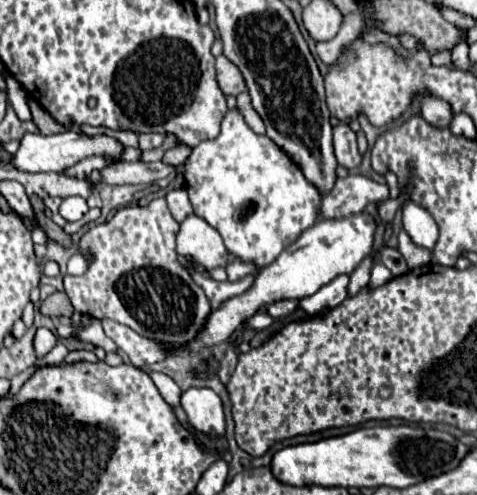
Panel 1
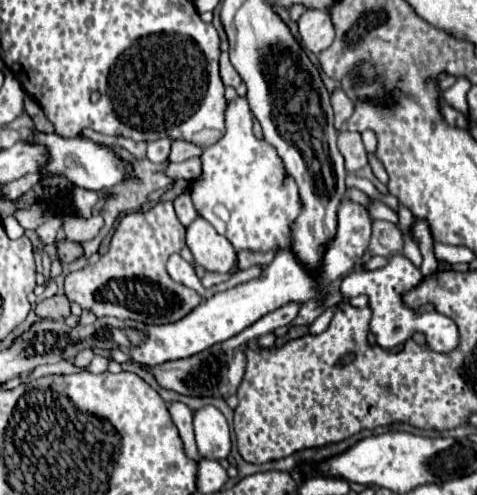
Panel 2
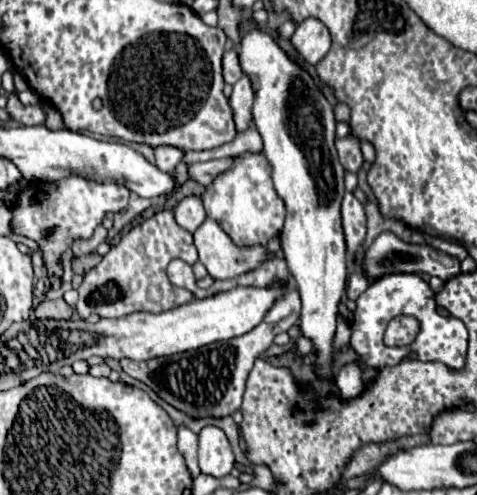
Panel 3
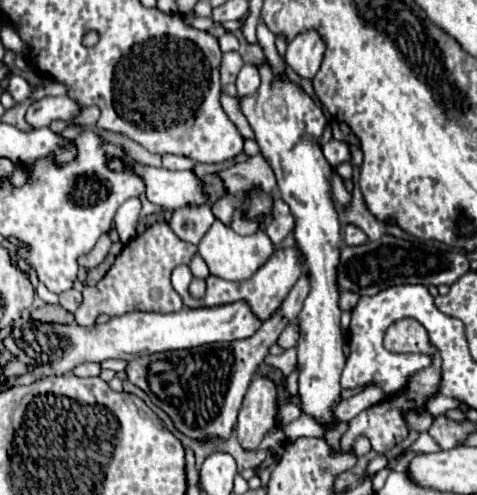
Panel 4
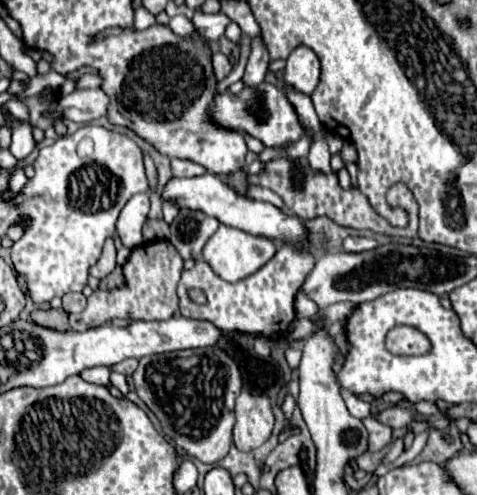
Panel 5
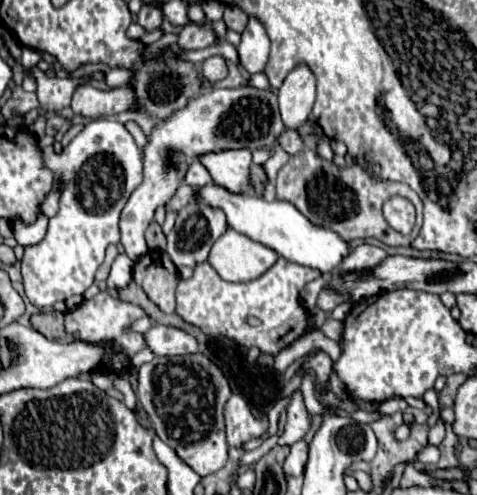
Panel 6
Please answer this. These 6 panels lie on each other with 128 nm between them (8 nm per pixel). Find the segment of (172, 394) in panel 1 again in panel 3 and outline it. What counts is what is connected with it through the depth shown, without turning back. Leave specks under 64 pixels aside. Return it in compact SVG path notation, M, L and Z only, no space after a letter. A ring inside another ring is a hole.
M178 426L178 450L180 450L180 454L184 456L186 466L188 466L190 474L192 474L192 478L196 478L196 476L200 474L198 458L196 458L196 448L198 448L196 440L198 440L198 436L196 436L190 428Z

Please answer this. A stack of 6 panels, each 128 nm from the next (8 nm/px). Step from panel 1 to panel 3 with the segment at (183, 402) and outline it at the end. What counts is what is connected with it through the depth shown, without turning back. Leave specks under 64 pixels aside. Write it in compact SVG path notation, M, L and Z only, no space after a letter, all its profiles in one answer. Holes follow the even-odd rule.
M204 426L198 434L200 470L210 476L226 476L234 468L234 454L226 434L218 426Z

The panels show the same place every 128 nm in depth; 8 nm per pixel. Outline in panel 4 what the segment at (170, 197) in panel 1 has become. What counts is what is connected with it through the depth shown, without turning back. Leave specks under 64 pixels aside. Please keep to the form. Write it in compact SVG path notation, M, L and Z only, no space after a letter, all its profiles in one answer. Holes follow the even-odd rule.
M200 204L200 206L184 206L174 210L170 218L170 228L176 232L186 242L198 244L204 236L204 232L212 226L214 214L210 210L210 204Z

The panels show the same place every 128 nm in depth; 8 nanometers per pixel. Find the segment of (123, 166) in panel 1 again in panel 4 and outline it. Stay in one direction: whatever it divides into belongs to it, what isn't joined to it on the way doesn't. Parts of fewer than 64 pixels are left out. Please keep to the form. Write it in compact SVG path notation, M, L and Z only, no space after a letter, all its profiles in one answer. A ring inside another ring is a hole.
M262 154L250 156L246 162L236 162L226 170L216 172L228 192L244 192L250 186L262 186L268 192L276 192L276 178L270 164Z

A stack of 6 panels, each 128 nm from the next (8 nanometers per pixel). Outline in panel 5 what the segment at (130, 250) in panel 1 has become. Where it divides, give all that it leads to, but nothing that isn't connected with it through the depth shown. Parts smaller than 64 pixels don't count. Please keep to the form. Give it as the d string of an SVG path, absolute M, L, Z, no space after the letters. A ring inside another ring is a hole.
M152 240L136 246L122 266L124 284L114 290L96 290L80 314L70 314L72 330L102 326L112 318L124 320L168 320L178 312L177 284L184 270L184 260L168 240Z

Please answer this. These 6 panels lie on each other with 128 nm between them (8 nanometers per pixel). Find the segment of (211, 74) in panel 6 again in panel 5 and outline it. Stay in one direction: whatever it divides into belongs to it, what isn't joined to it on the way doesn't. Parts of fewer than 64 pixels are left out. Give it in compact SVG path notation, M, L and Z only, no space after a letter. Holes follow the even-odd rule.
M216 52L212 56L212 66L214 66L214 72L216 72L216 78L218 80L224 80L232 72L232 68L234 68L232 62L222 52Z

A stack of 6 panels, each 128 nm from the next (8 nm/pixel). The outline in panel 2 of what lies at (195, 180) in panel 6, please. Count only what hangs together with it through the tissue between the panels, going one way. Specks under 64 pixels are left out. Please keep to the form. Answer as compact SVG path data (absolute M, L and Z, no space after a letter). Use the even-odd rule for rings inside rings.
M168 138L148 142L148 160L152 160L154 164L166 164L168 154L170 154L170 140Z

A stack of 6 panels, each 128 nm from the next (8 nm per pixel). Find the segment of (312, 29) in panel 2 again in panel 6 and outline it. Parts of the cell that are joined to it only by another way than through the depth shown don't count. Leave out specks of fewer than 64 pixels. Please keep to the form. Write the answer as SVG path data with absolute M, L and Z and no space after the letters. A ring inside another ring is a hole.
M298 64L278 90L280 114L288 128L298 128L310 118L316 98L316 78L306 64Z

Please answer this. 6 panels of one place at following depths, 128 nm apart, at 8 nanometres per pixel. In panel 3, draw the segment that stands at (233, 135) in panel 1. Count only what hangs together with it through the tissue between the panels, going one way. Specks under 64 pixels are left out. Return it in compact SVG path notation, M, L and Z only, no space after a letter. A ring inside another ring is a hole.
M242 76L234 84L234 90L232 90L232 96L230 96L230 108L234 112L236 132L248 130L248 126L252 122L252 102L254 102L254 92L252 92L250 80L246 76ZM244 152L232 156L232 166L218 174L200 196L206 216L216 220L220 228L240 248L266 246L270 238L280 234L286 218L284 200L272 186L272 166L262 152Z

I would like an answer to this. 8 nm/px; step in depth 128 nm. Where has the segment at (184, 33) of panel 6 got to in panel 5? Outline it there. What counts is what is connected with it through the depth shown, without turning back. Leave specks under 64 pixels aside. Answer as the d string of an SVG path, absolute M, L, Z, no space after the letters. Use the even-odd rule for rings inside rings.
M196 12L192 18L196 32L200 36L204 36L206 40L218 40L226 26L232 22L224 12L216 12L216 14L204 14L204 12Z

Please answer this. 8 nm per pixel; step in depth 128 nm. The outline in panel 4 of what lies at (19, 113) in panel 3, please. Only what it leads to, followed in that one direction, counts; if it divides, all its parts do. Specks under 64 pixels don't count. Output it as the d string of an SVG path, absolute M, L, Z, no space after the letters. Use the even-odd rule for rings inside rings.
M46 96L30 104L30 108L26 110L26 122L34 128L42 128L54 120L70 120L78 112L80 106L68 96Z

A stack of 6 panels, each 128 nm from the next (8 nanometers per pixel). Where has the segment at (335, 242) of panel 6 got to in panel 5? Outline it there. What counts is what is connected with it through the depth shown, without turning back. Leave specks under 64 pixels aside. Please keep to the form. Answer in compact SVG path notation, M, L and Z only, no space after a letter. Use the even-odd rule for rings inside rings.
M206 172L202 176L192 176L192 178L172 176L168 180L168 184L164 186L160 196L162 196L162 200L168 200L178 208L202 210L204 214L218 218L222 224L244 230L248 234L266 236L266 238L272 238L272 240L280 238L280 240L286 240L286 242L294 242L298 248L304 246L306 230L296 216L288 216L268 202L258 202L258 200L250 200L246 196L240 196L222 180L224 180L222 176L216 176L216 174L210 174L210 172Z

